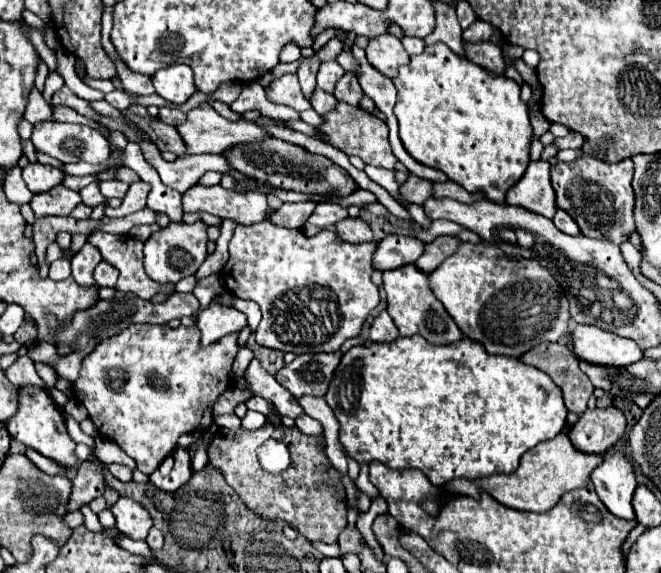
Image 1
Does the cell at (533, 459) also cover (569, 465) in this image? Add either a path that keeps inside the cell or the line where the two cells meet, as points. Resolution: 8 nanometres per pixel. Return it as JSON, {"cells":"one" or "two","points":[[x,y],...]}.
{"cells":"one","points":[[551,457]]}

